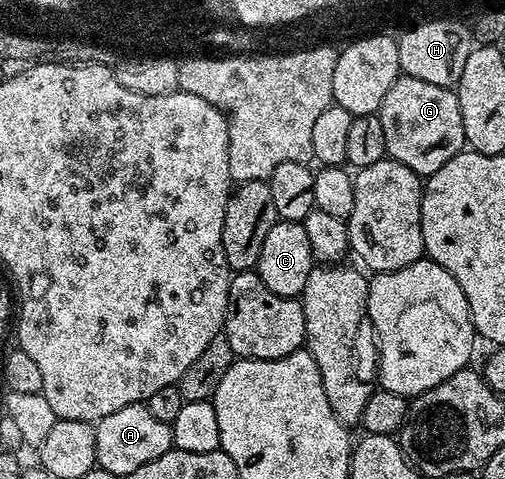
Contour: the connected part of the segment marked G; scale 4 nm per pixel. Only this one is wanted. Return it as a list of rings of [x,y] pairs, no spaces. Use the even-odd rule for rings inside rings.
[[[400,75],[387,90],[379,113],[383,122],[383,138],[387,138],[387,153],[422,178],[439,170],[465,147],[463,114],[459,114],[459,98],[453,88],[431,86],[423,78]]]

